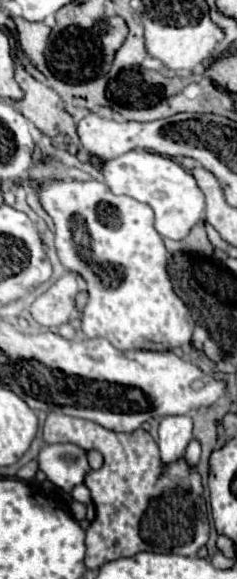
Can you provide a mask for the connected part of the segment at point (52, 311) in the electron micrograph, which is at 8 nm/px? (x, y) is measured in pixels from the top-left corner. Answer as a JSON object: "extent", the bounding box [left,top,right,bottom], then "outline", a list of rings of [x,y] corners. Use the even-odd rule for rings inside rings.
{"extent":[31,273,79,327],"outline":[[[65,273],[57,279],[57,283],[41,295],[41,303],[35,303],[31,313],[39,325],[59,327],[71,319],[75,313],[75,295],[79,291],[77,277],[73,273]]]}

